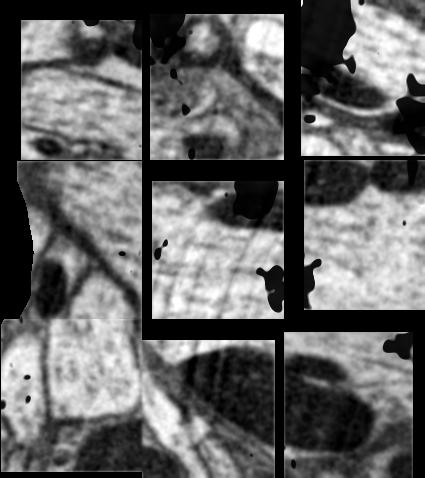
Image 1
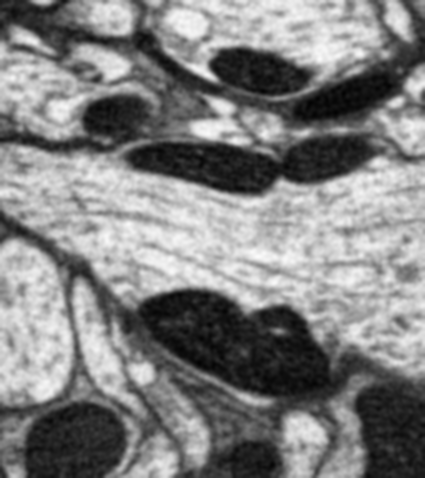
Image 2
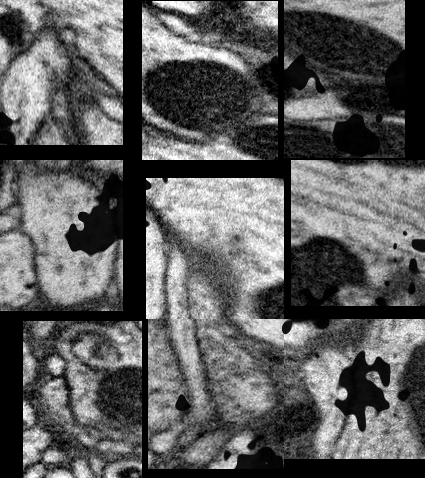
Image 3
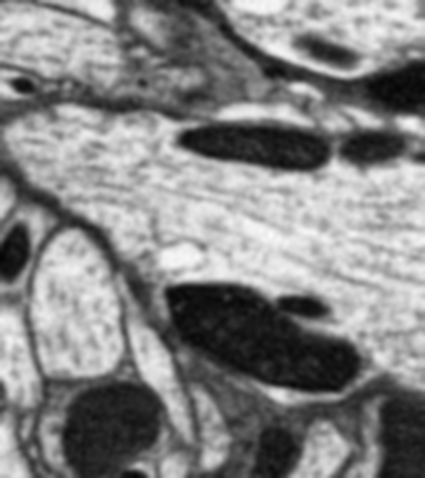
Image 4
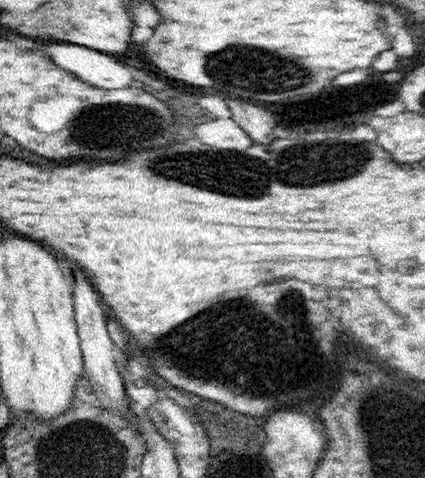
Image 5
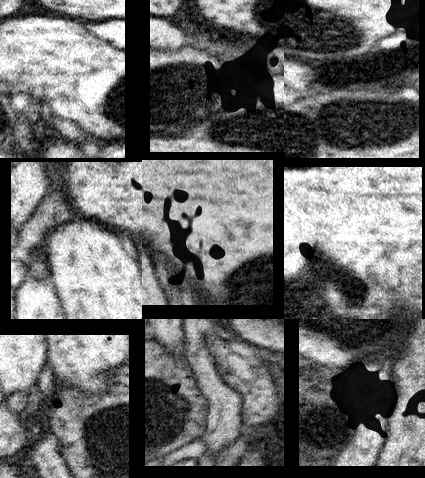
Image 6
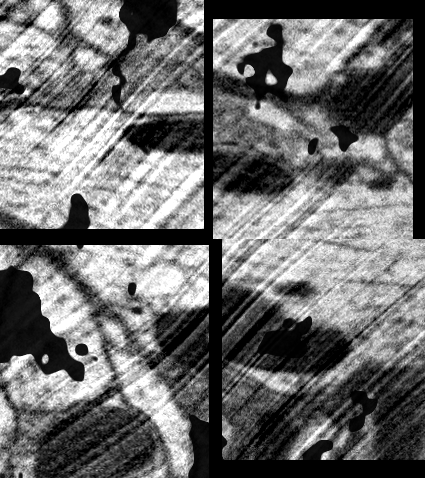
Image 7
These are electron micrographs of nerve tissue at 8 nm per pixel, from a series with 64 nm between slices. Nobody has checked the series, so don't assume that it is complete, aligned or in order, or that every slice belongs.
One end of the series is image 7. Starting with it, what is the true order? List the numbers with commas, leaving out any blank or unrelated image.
7, 4, 1, 2, 5, 6, 3

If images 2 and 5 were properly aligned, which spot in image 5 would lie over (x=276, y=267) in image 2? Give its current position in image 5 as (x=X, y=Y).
(x=281, y=259)

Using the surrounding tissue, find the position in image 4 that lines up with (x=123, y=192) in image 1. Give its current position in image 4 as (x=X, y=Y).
(x=94, y=145)

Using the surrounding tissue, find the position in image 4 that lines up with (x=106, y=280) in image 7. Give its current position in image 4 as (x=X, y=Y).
(x=130, y=257)

